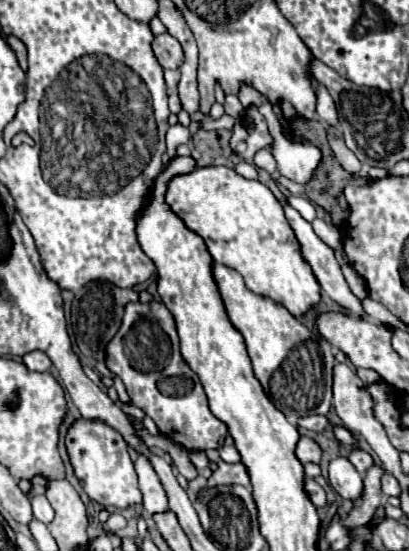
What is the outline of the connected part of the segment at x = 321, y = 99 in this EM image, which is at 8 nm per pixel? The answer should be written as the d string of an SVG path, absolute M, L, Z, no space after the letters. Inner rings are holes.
M319 83L317 85L317 117L329 125L337 125L339 119L337 119L337 109L335 109L335 103L329 95L329 91Z

